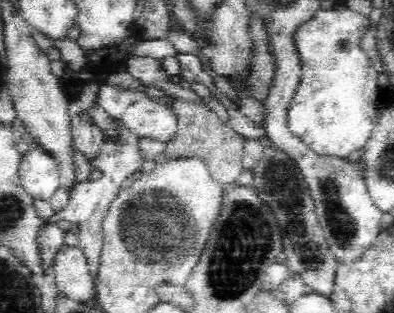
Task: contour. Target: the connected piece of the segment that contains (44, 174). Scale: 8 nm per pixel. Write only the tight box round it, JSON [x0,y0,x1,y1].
[19,146,61,200]

